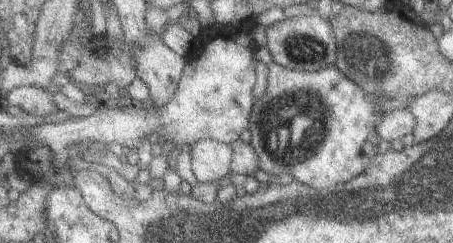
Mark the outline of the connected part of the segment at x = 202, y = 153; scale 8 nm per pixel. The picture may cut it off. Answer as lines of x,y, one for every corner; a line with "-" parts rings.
201,139
190,150
193,174
199,182
223,180
231,171
233,151
230,144
215,139

